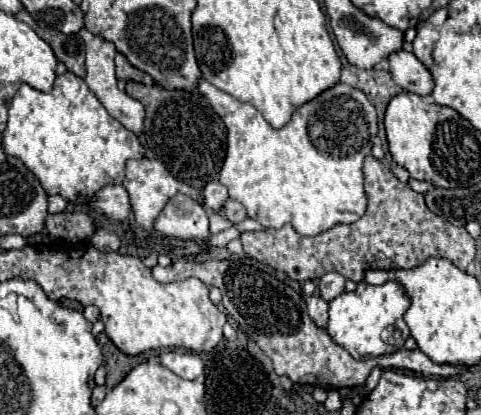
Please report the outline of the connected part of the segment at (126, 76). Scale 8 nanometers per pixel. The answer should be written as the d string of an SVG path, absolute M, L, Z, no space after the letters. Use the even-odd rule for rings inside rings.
M123 54L115 56L115 66L117 66L117 78L121 80L133 80L133 82L143 82L143 84L153 84L151 76L147 76L145 72L139 72L137 68L133 68L131 64L127 64L127 58Z

